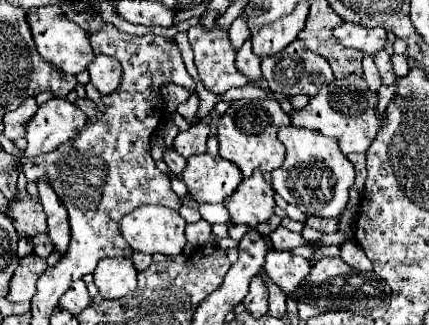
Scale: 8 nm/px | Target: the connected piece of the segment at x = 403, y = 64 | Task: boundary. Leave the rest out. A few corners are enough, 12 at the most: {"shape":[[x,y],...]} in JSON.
{"shape":[[391,55],[391,65],[397,77],[409,73],[405,55]]}

